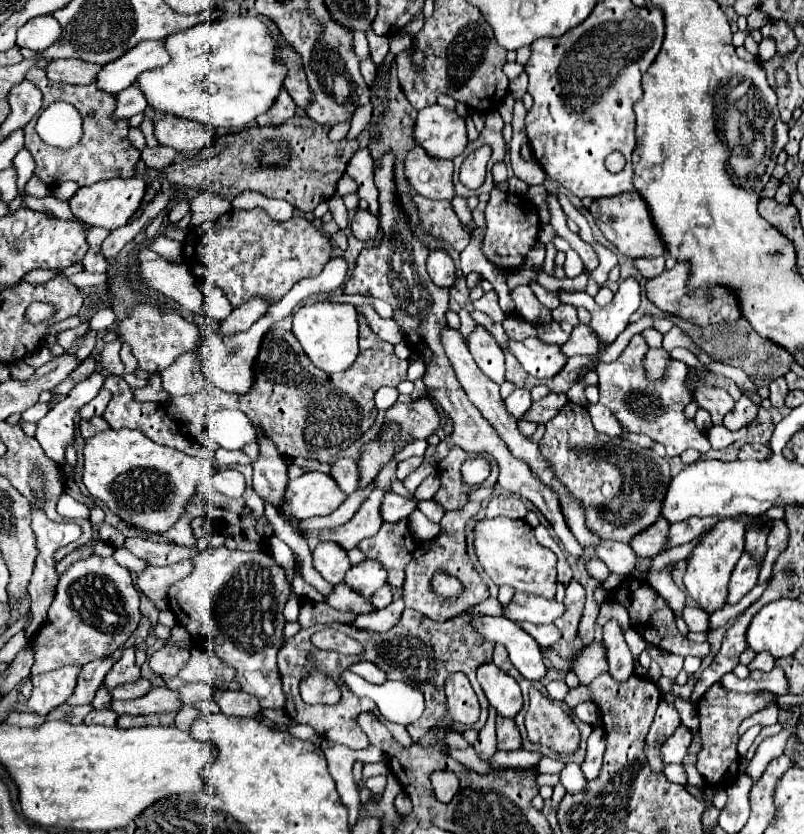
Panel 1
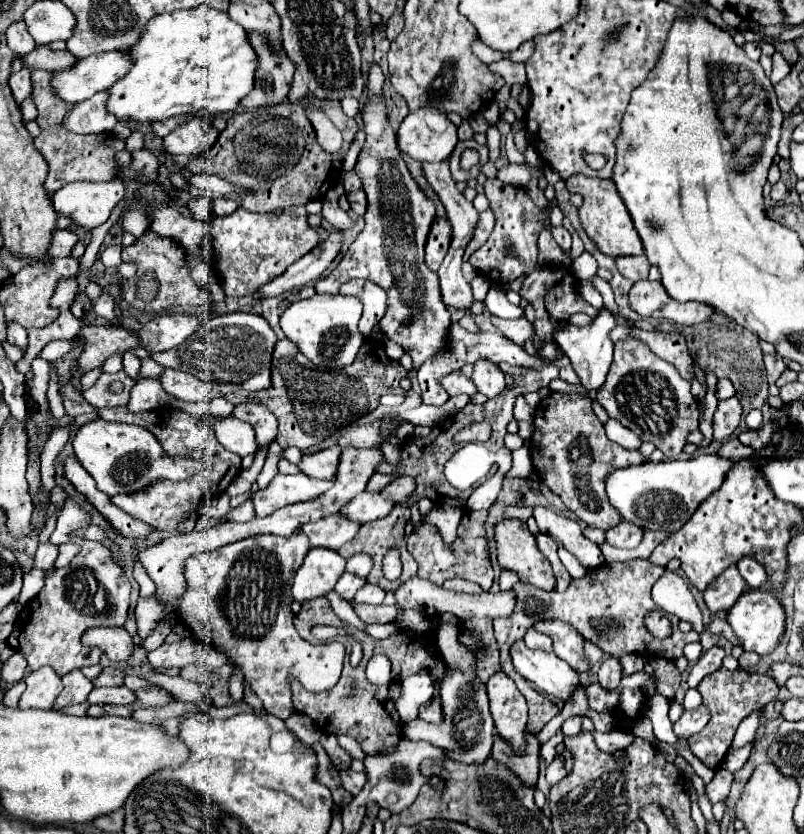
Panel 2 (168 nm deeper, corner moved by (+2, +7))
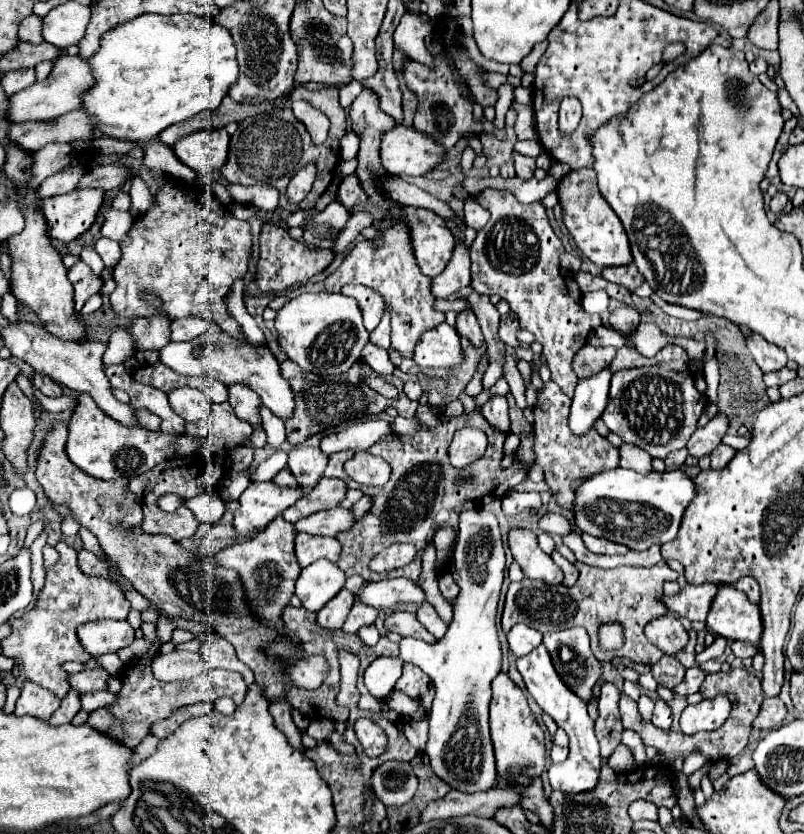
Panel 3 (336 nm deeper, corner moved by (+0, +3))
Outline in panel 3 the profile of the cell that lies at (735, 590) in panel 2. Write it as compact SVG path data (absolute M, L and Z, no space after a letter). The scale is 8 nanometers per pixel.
M687 584L675 596L665 596L663 594L661 602L671 612L677 612L679 616L683 616L691 622L693 620L705 620L709 608L711 608L711 600L715 598L715 592L717 592L715 584L701 584L701 586Z

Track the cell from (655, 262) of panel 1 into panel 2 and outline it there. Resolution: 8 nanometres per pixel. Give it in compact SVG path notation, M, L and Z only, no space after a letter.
M641 254L641 256L619 256L617 268L625 278L629 278L631 282L637 282L649 276L651 266L649 266L649 260Z

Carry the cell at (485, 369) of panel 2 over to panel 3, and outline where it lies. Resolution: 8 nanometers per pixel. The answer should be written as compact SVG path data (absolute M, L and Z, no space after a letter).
M495 396L491 398L485 406L483 406L483 416L485 420L497 428L499 432L503 434L509 434L511 432L511 420L509 420L509 414L507 414L507 400L503 396Z

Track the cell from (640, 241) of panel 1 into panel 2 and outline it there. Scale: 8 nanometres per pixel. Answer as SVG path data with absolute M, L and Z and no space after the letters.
M577 174L567 180L567 190L579 192L583 196L583 206L579 208L581 226L603 254L615 258L643 254L645 248L641 248L641 238L633 226L633 218L629 218L629 212L625 210L625 202L621 202L621 196L617 194L617 186L613 186L613 180L587 178L583 174Z

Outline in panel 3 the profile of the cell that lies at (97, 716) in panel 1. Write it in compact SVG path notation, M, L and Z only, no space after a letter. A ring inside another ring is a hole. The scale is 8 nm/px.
M141 624L141 630L145 634L145 640L151 642L151 654L143 654L143 658L137 658L137 662L125 664L125 668L119 676L123 686L117 692L117 700L107 708L99 708L99 710L93 710L89 714L87 724L91 728L127 744L127 746L137 746L149 734L151 726L157 720L171 716L171 712L181 708L181 706L189 706L189 704L197 704L197 702L215 702L217 698L223 698L223 696L229 696L231 700L235 700L235 704L243 702L243 698L247 694L247 684L239 672L209 670L209 672L197 676L195 680L171 682L171 684L155 680L155 676L151 672L151 658L155 658L155 654L159 654L159 648L163 642L159 642L159 636L155 634L153 624ZM101 714L107 716L105 722L99 718Z

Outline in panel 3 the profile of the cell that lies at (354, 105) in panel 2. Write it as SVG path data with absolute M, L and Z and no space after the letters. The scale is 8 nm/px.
M353 80L349 86L341 88L341 90L339 90L339 102L341 102L341 106L343 106L345 110L349 110L351 102L359 96L359 92L361 92L361 84L355 82L355 80Z

